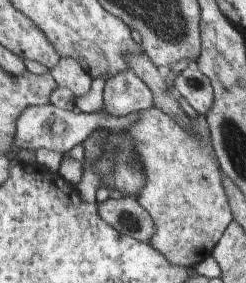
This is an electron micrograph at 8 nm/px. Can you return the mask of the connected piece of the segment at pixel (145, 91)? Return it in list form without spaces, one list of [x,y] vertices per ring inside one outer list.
[[[129,69],[104,80],[102,103],[108,115],[122,116],[132,111],[152,108],[152,94],[147,85]]]

